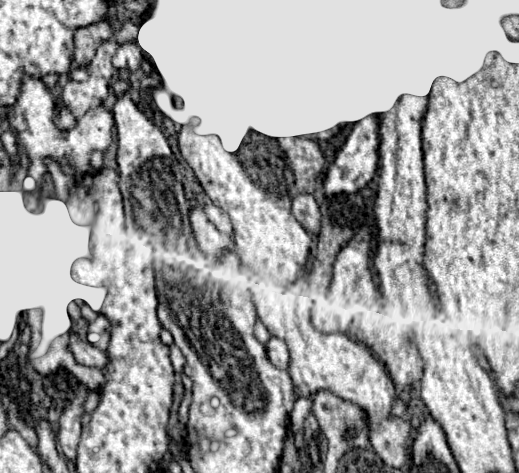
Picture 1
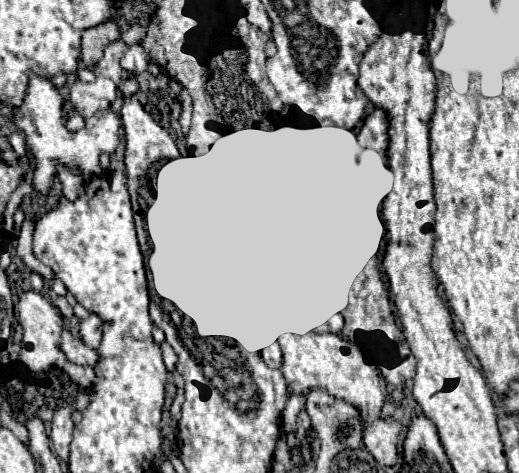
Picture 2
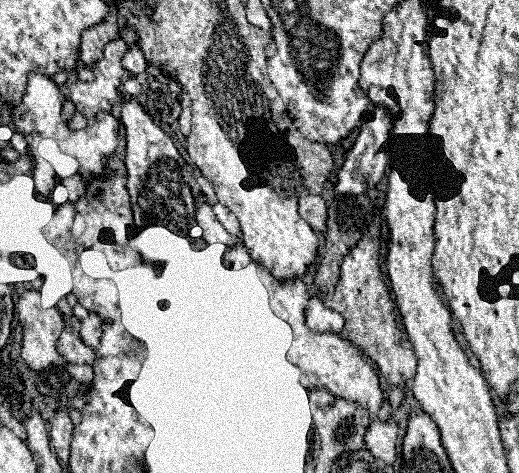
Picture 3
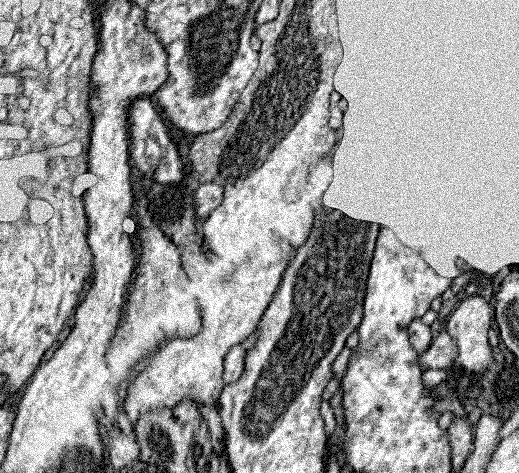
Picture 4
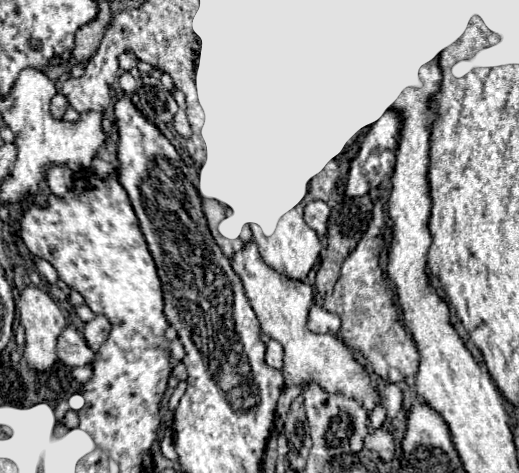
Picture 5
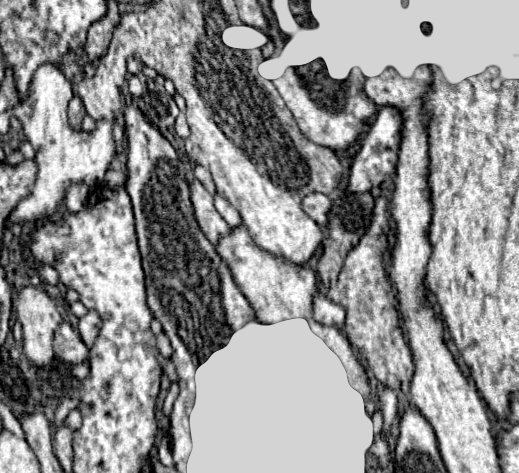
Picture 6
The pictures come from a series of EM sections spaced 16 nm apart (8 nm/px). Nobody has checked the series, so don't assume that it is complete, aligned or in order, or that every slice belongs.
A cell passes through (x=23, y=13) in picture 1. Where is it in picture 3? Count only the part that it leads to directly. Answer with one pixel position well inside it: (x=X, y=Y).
(x=31, y=23)

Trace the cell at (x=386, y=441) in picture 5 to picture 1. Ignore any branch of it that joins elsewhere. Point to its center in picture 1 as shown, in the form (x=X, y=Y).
(x=339, y=364)

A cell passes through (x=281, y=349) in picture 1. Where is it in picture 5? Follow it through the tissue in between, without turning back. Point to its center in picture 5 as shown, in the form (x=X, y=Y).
(x=274, y=351)

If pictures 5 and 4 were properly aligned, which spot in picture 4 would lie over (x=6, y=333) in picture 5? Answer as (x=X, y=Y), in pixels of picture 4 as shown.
(x=506, y=335)

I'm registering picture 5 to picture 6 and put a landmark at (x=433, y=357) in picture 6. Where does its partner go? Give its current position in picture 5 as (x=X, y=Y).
(x=440, y=343)

